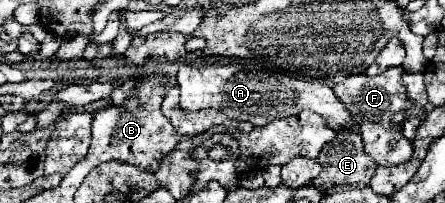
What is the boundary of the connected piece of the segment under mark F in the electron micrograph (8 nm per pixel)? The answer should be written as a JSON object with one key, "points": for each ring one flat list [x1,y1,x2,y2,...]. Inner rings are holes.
{"points":[[394,66,394,68,388,68,380,76,356,74,356,76,348,76,342,84,334,84,332,86,334,94,352,112,354,122,358,124,358,130,362,134,366,154,372,156,378,166,402,164,402,162,406,162,412,156,412,144,404,138,404,132,400,128,392,128,394,114,402,112,402,110,404,110,406,118,424,114,424,108,408,98,406,88,402,84,402,74,404,74,404,68,402,66]]}

